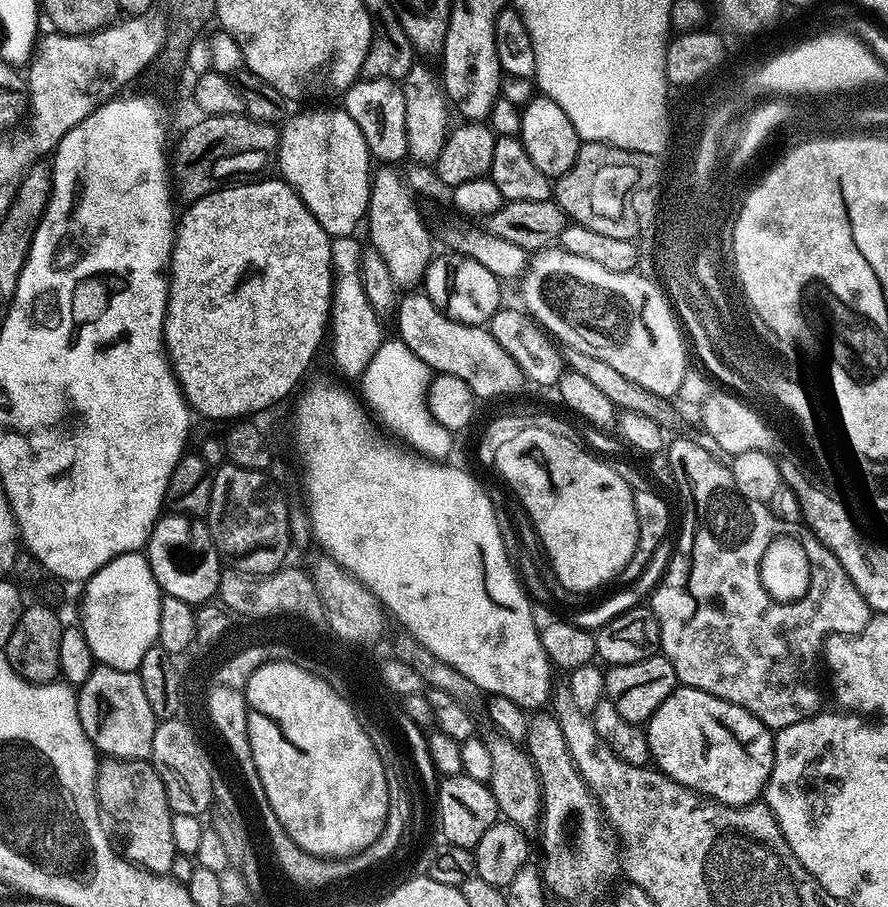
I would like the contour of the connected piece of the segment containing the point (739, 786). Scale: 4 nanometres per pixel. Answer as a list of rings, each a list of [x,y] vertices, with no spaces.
[[[677,686],[666,702],[662,702],[662,706],[658,706],[658,710],[647,720],[646,735],[655,767],[691,792],[717,804],[731,804],[733,808],[755,804],[763,797],[774,766],[774,736],[757,716],[742,706],[734,706],[702,690]]]

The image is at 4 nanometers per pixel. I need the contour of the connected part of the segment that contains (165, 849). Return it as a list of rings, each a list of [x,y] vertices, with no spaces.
[[[104,758],[96,769],[96,800],[109,821],[121,824],[128,831],[122,852],[145,872],[168,874],[177,853],[174,846],[173,811],[168,804],[166,786],[148,760],[117,760]]]

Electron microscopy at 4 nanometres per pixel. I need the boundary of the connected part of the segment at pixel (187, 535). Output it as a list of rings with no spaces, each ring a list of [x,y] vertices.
[[[179,514],[161,515],[148,536],[146,555],[163,595],[182,598],[182,602],[193,606],[201,606],[217,595],[222,559],[203,519]]]

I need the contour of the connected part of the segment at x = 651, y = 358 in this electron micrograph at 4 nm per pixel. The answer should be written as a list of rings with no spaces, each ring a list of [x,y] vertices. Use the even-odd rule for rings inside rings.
[[[559,246],[533,251],[527,257],[518,280],[527,315],[545,333],[551,334],[561,345],[582,354],[590,354],[590,358],[598,358],[598,362],[608,363],[614,370],[619,370],[623,377],[630,378],[630,382],[638,382],[638,386],[654,394],[672,398],[682,386],[684,372],[690,367],[690,361],[684,349],[684,336],[676,325],[676,316],[663,290],[655,283],[659,284],[636,270],[606,270],[606,266],[598,266],[598,262],[590,262],[590,258],[578,258],[578,254],[570,254]]]

